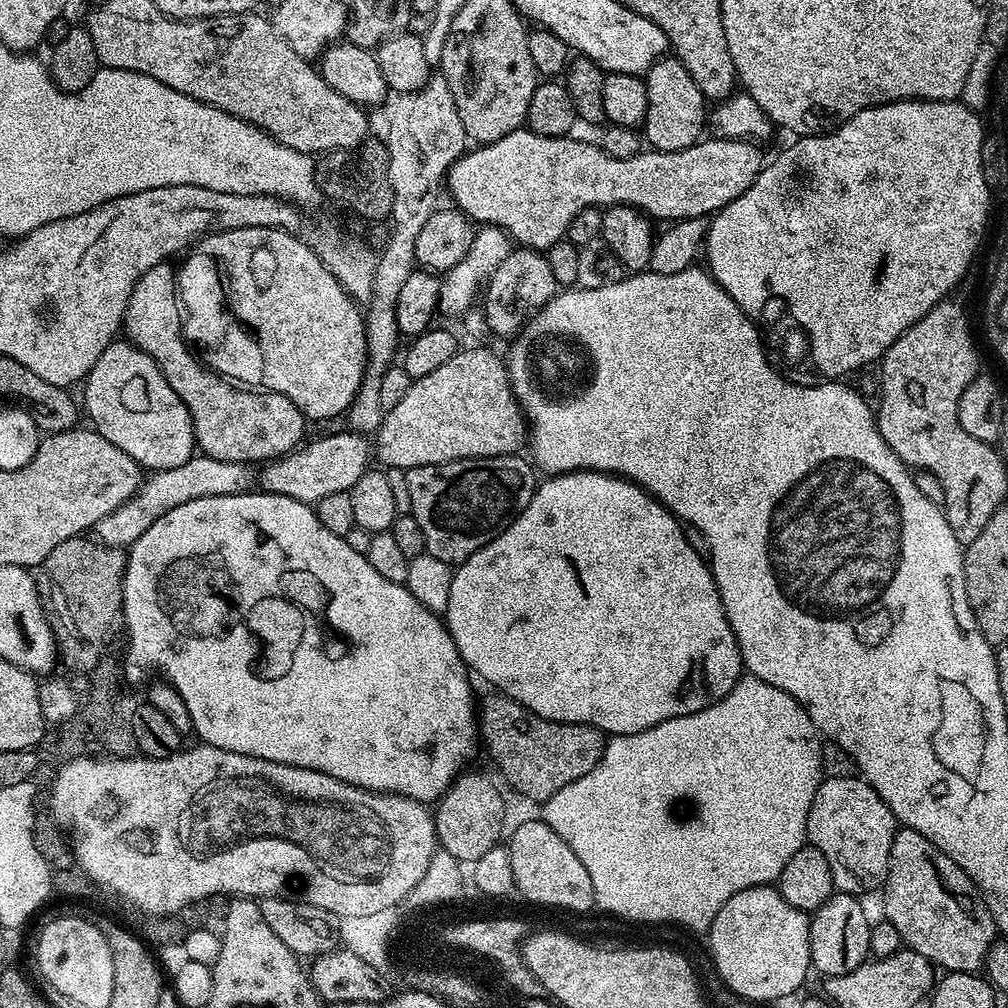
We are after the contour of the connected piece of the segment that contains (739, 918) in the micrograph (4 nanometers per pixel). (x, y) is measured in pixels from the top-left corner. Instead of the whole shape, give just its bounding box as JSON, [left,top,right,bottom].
[706,894,812,1002]

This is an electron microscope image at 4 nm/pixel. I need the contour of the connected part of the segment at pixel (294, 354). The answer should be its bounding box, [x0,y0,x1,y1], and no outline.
[202,228,368,421]

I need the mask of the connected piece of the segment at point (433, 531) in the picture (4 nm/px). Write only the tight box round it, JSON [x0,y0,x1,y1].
[407,454,538,566]

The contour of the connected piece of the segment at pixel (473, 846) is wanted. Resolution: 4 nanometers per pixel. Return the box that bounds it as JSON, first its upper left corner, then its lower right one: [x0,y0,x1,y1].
[434,771,505,866]

